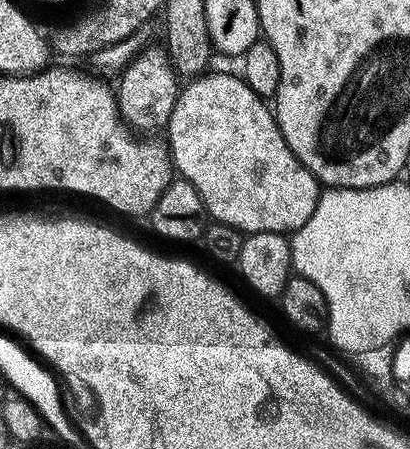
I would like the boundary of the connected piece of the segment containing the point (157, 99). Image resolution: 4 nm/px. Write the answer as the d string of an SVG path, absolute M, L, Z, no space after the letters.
M146 47L135 57L127 69L122 70L117 78L118 112L131 129L150 135L153 134L150 133L153 129L165 130L179 92L180 79L170 65L170 57L166 54L165 48L150 49L150 47Z

